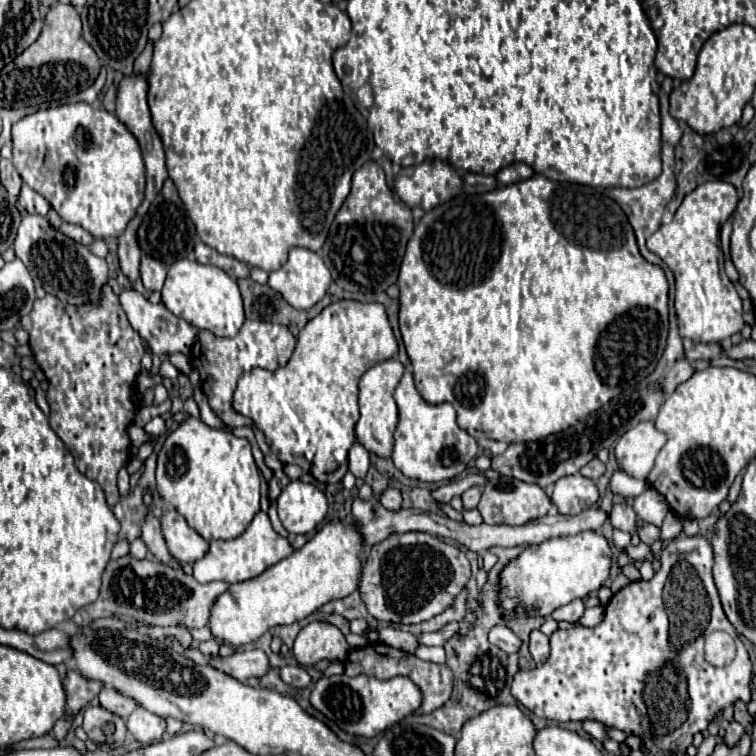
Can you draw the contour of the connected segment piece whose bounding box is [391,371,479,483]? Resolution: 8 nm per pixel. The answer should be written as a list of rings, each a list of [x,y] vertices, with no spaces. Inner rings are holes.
[[[411,371],[403,373],[395,389],[395,401],[399,407],[399,425],[395,431],[395,447],[391,459],[405,477],[423,483],[447,481],[461,475],[467,469],[467,465],[477,457],[477,441],[457,425],[453,405],[425,403],[425,399],[419,395],[413,383]]]

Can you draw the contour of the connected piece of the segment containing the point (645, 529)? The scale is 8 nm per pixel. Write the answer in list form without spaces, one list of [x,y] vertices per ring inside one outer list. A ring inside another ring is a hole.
[[[643,523],[643,527],[639,529],[639,537],[643,543],[655,543],[655,541],[661,541],[661,529],[657,525],[649,525],[649,523]]]

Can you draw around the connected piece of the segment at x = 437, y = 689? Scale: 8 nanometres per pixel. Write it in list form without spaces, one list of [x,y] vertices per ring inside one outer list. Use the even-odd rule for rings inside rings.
[[[369,643],[361,649],[351,649],[347,659],[345,659],[345,675],[349,677],[357,677],[357,675],[371,675],[377,679],[391,679],[397,675],[407,675],[409,679],[413,679],[413,683],[421,689],[423,693],[423,703],[415,713],[431,713],[435,709],[439,709],[449,697],[451,697],[451,689],[453,689],[453,673],[447,665],[437,665],[431,661],[423,661],[411,653],[405,653],[401,649],[389,647],[385,643]]]

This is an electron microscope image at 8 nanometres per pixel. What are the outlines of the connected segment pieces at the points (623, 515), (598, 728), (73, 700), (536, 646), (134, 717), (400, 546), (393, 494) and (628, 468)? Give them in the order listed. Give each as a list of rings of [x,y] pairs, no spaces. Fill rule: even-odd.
[[[617,501],[609,513],[609,521],[613,527],[621,529],[621,531],[629,531],[635,533],[637,529],[637,515],[633,511],[631,505],[627,505],[625,501]]]
[[[585,719],[585,721],[583,721],[583,729],[585,729],[591,737],[595,737],[595,739],[599,739],[599,741],[605,739],[605,725],[599,723],[599,721]]]
[[[75,669],[67,673],[67,677],[63,679],[63,685],[67,691],[67,711],[71,711],[73,715],[77,715],[79,709],[85,707],[91,699],[95,699],[101,691],[99,681],[87,681]]]
[[[539,629],[531,631],[529,635],[529,653],[535,663],[545,663],[549,657],[549,637],[543,635]]]
[[[137,707],[129,719],[127,719],[127,731],[137,739],[139,743],[151,743],[153,739],[159,739],[165,731],[165,719],[149,713],[143,707]]]
[[[391,533],[385,541],[371,547],[361,571],[359,593],[375,619],[411,625],[445,611],[469,577],[469,561],[457,545],[443,543],[429,533]]]
[[[387,489],[383,495],[381,495],[381,505],[385,509],[401,509],[401,493],[397,489]]]
[[[641,421],[639,425],[625,431],[617,441],[615,457],[619,467],[623,469],[623,473],[635,479],[647,479],[665,441],[665,435],[657,431],[651,421]]]

